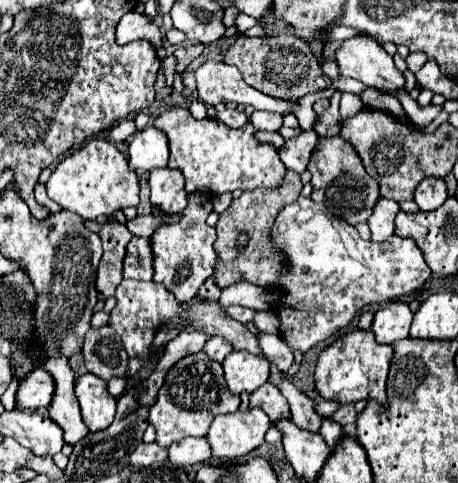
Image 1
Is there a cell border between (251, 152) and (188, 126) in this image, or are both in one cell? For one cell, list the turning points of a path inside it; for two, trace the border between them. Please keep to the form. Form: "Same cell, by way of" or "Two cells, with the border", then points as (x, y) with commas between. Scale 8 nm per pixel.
Same cell, by way of (245, 149)

